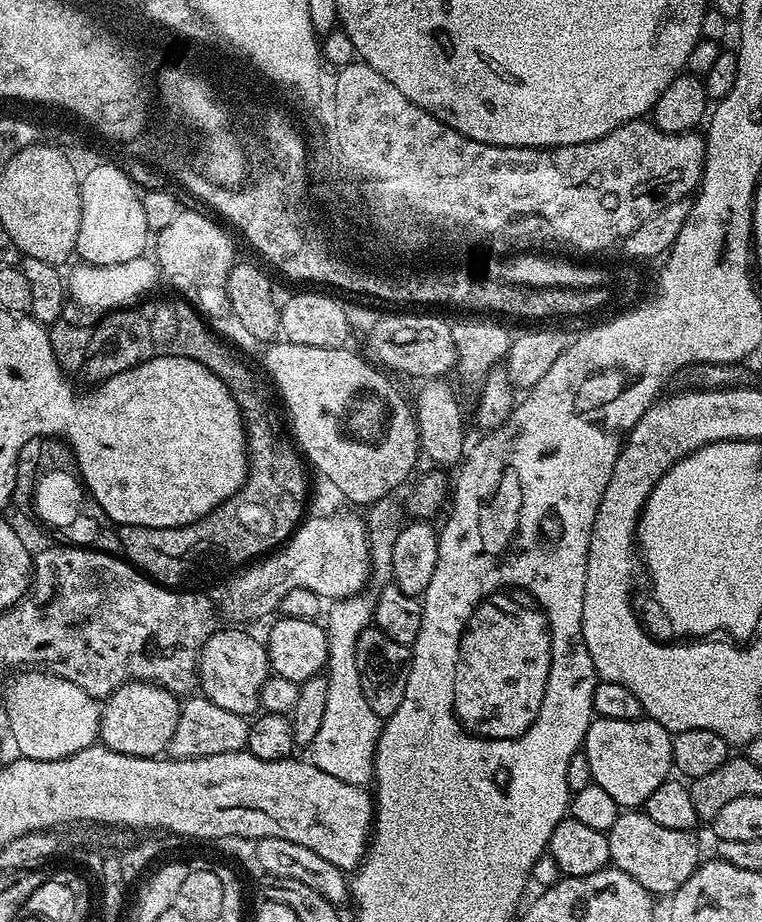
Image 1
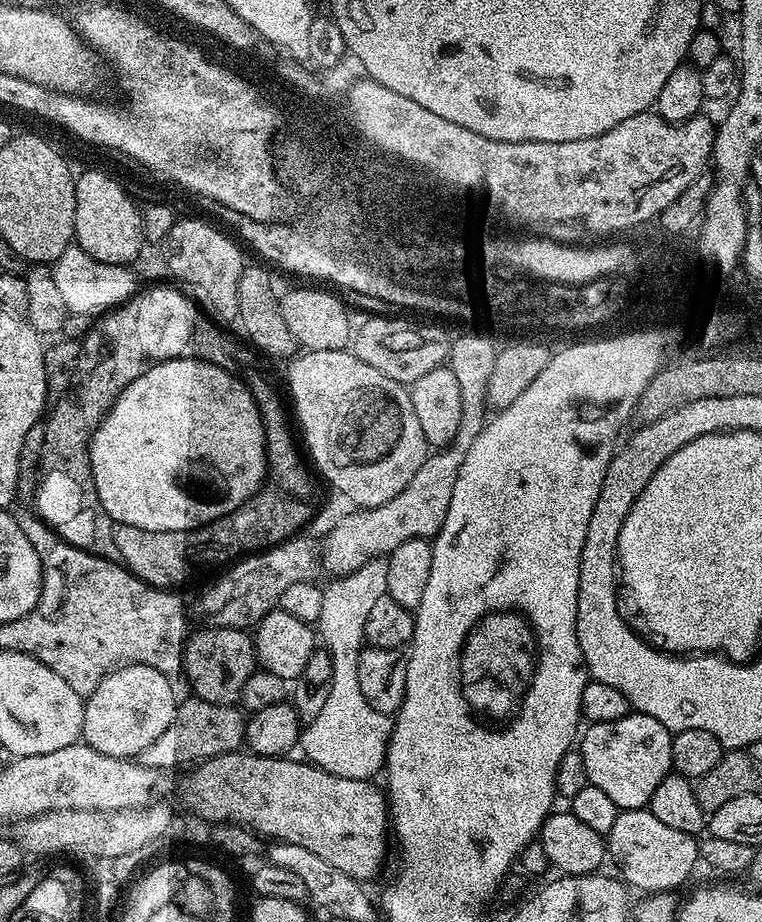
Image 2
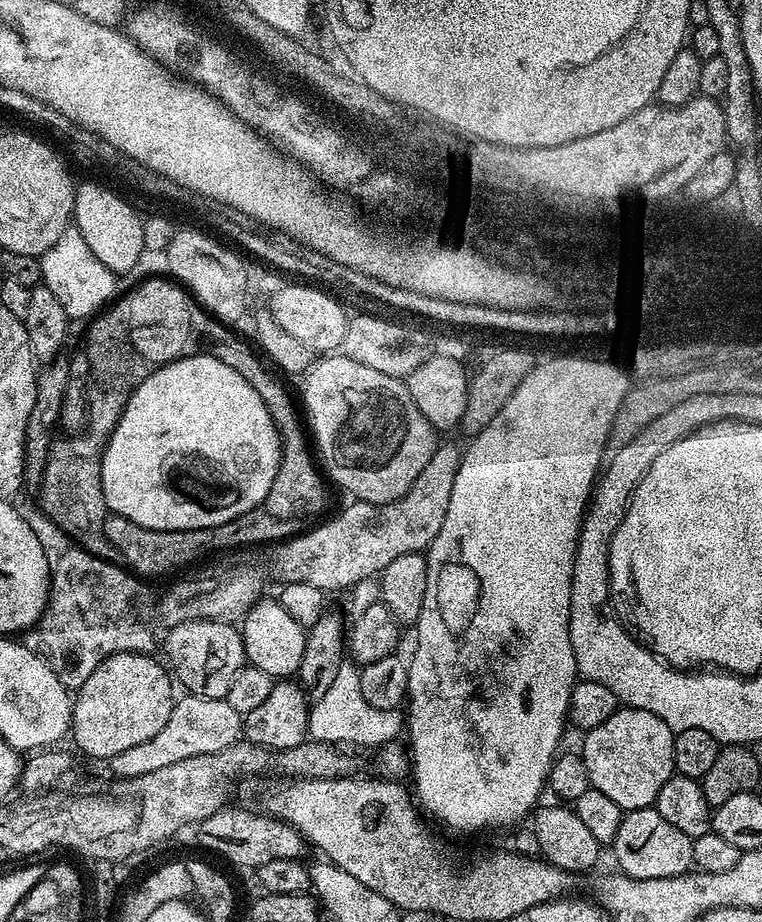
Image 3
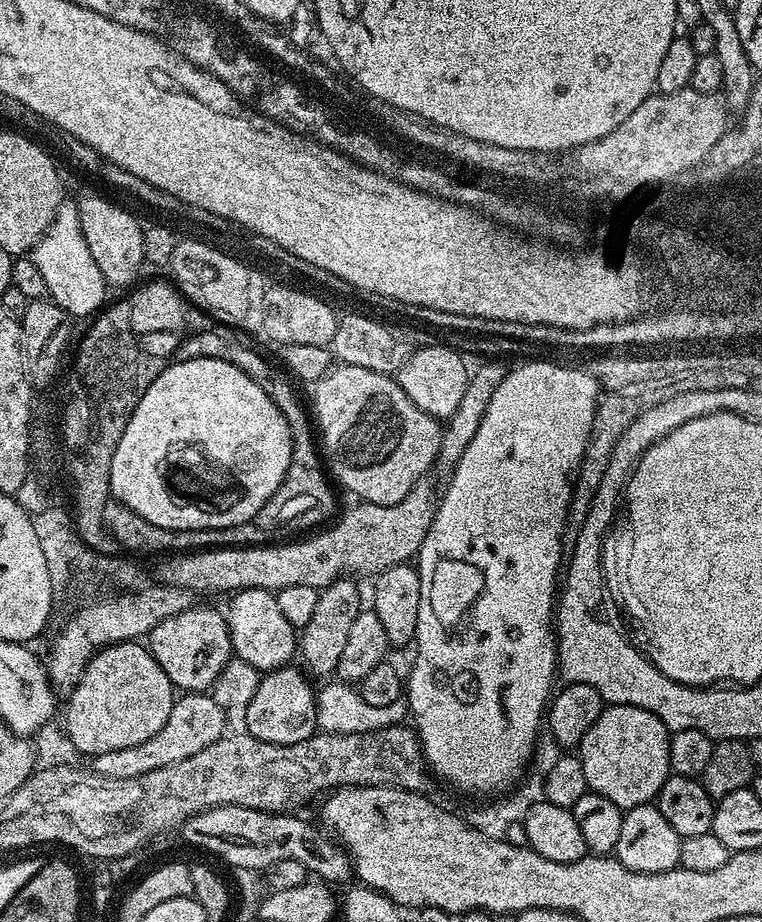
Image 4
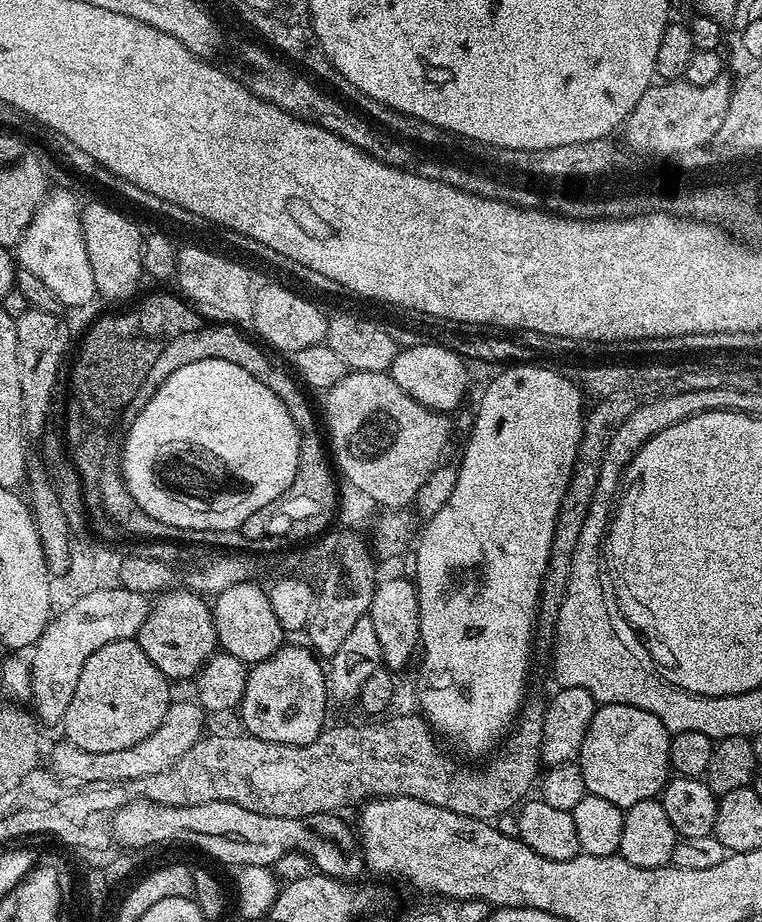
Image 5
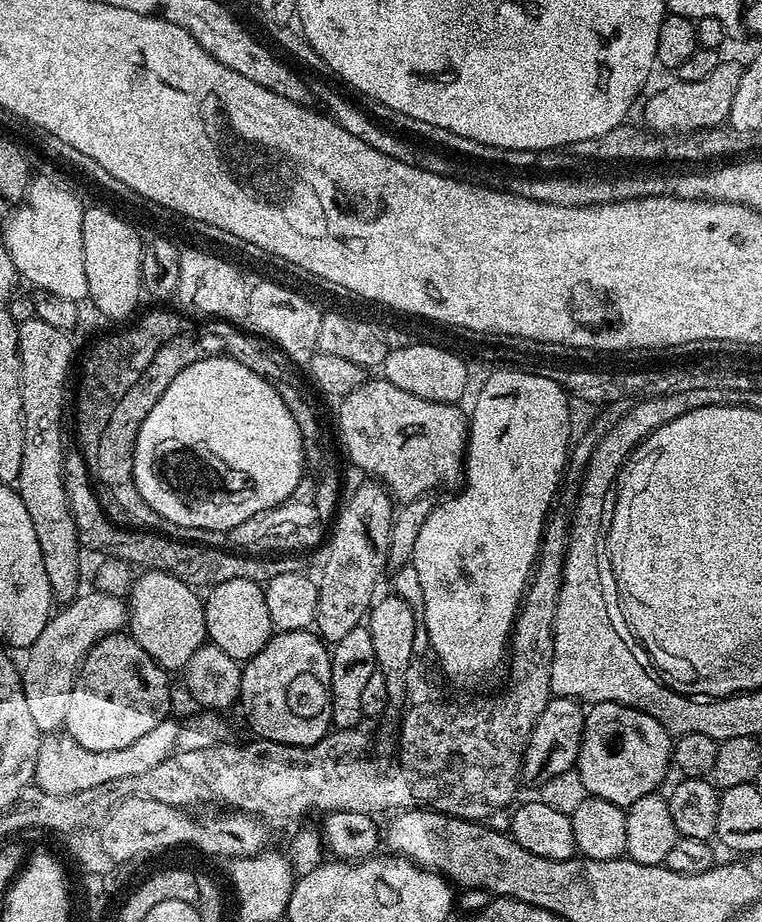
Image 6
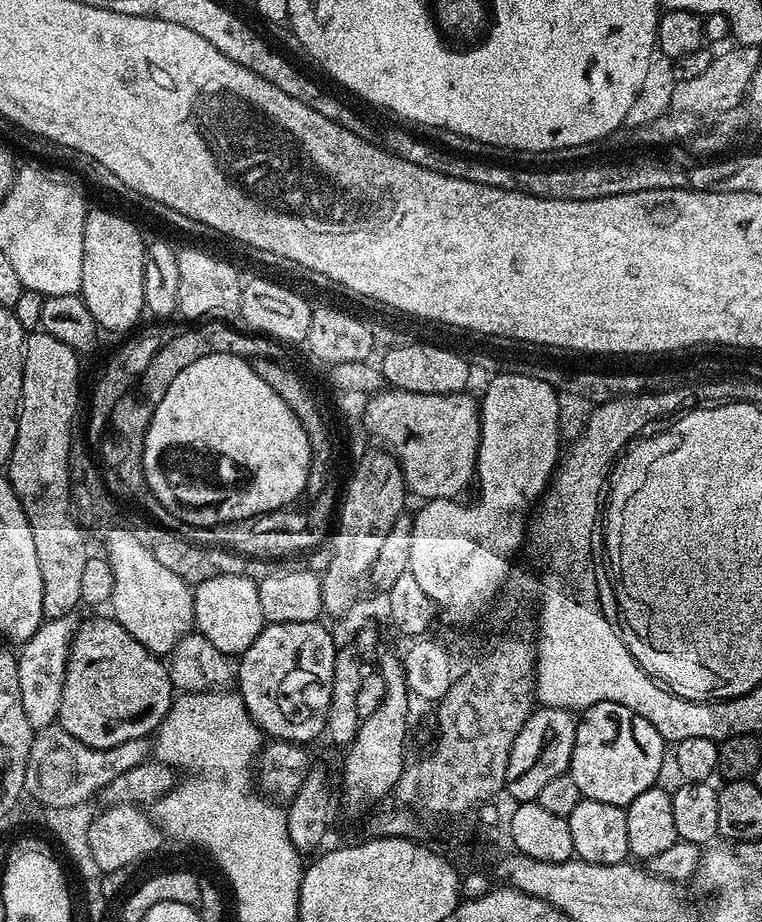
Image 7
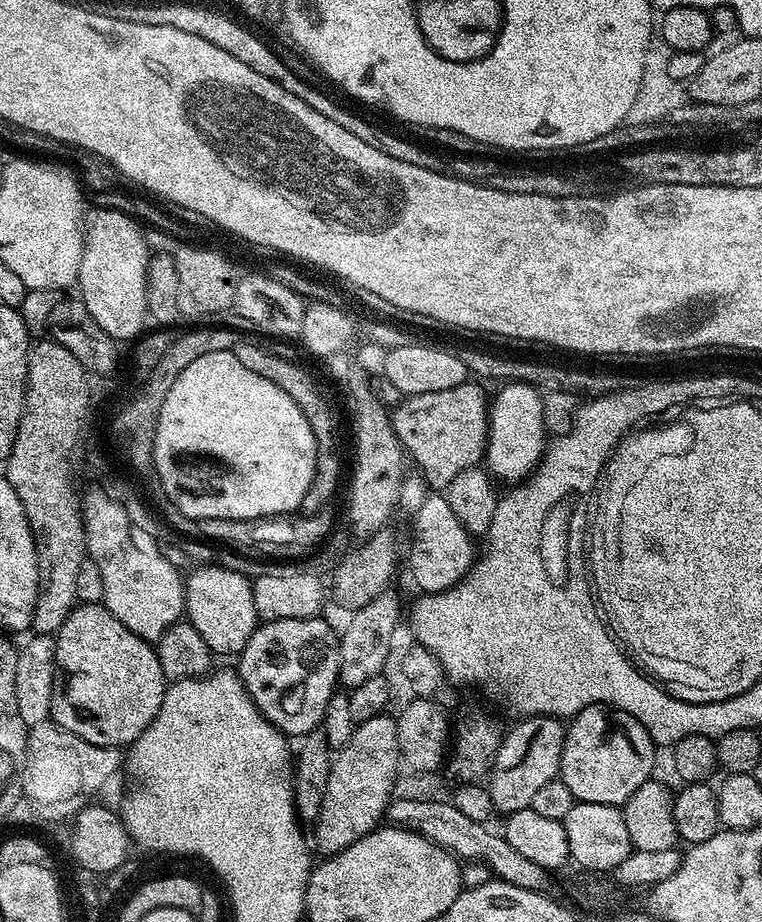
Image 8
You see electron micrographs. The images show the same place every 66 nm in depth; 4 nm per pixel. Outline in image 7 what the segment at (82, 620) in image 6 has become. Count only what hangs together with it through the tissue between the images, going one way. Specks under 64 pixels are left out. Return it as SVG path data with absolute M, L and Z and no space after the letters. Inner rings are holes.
M71 615L45 620L36 633L19 649L16 662L18 690L22 694L22 710L26 714L26 722L30 722L34 730L50 728L57 723L62 706L62 686L66 678L68 649L78 627L76 619L75 615Z

